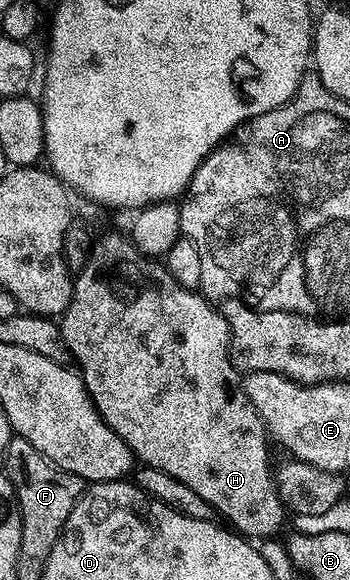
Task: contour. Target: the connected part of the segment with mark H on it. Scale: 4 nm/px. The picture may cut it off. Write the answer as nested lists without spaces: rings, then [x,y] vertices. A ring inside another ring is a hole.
[[[109,234],[106,238],[98,237],[91,247],[87,261],[80,267],[80,270],[81,275],[78,273],[73,283],[73,299],[64,314],[60,315],[59,325],[72,361],[84,380],[87,392],[101,419],[129,445],[130,452],[141,466],[149,466],[153,470],[167,472],[167,476],[179,480],[179,484],[187,484],[187,488],[192,488],[198,496],[203,496],[203,500],[207,500],[207,504],[211,504],[214,512],[218,515],[222,514],[226,518],[224,521],[236,533],[248,536],[253,540],[272,539],[276,535],[273,533],[284,524],[287,511],[284,504],[281,503],[281,498],[277,495],[275,480],[271,475],[271,466],[269,470],[270,443],[267,441],[265,424],[255,412],[253,405],[249,403],[249,398],[243,389],[242,379],[239,377],[239,371],[233,364],[231,335],[225,317],[218,310],[214,310],[211,303],[200,293],[180,286],[160,261],[140,254],[128,237],[120,238],[117,234]]]

